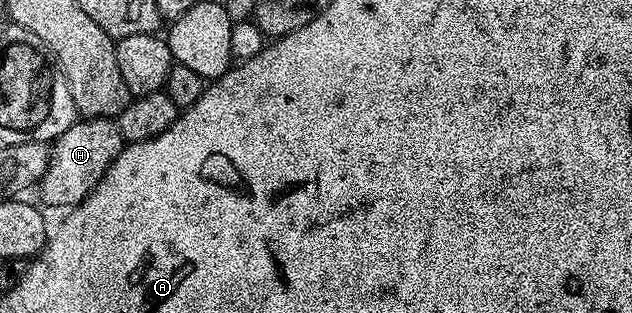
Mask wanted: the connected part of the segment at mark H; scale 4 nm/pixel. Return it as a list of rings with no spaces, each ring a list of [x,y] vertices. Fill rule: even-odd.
[[[115,118],[76,120],[50,147],[51,159],[42,181],[37,186],[38,192],[43,193],[44,200],[51,206],[78,206],[87,199],[89,192],[93,192],[93,188],[97,188],[124,145],[125,139]]]

